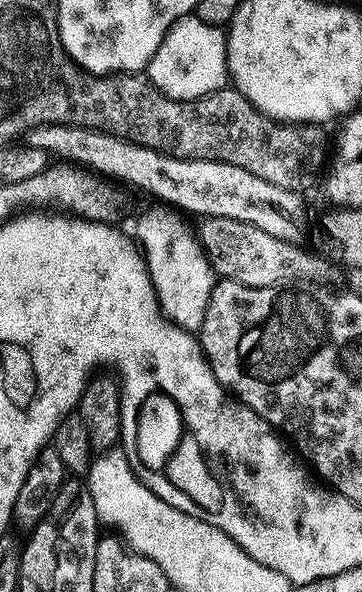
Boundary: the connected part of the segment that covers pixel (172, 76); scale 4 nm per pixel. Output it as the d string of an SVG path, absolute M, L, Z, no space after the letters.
M197 16L176 20L152 56L148 81L159 92L176 100L192 100L223 89L228 82L226 35L223 27L204 24Z

